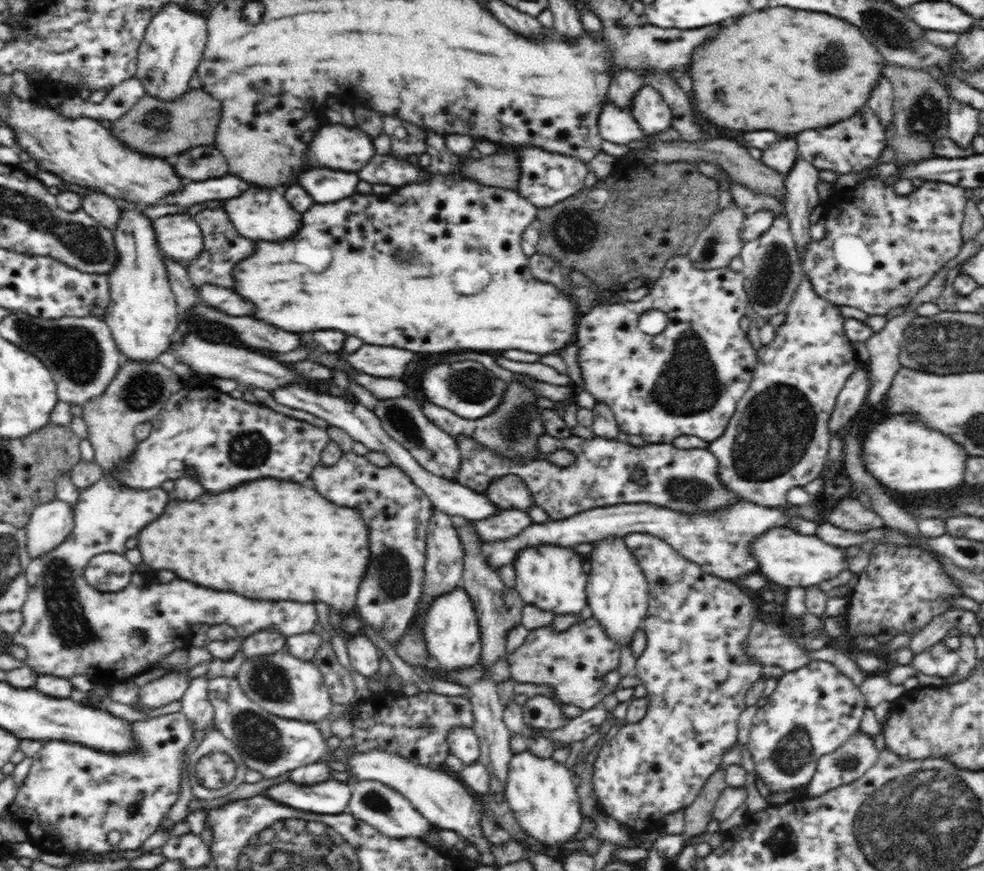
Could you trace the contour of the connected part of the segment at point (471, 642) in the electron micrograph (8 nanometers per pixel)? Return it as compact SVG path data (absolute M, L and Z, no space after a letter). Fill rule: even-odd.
M457 587L453 592L437 597L430 604L422 624L429 655L438 662L438 670L445 679L451 679L451 673L456 670L479 664L482 631L471 600L463 587Z

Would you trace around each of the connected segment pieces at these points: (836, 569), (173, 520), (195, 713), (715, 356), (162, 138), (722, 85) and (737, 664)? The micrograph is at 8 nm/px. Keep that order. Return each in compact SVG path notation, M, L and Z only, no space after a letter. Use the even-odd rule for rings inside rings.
M772 527L751 542L750 552L758 562L757 573L780 588L812 587L848 570L846 549L824 542L814 535L798 534L790 528Z
M260 478L252 482L244 482L238 486L238 490L232 490L230 494L202 494L194 502L178 502L175 498L170 498L170 504L164 508L164 514L144 526L137 535L138 547L141 552L144 564L154 570L172 570L177 579L189 582L196 582L206 588L214 590L226 590L226 592L236 592L236 594L254 600L278 600L290 602L324 602L338 613L350 614L356 606L356 592L363 582L368 566L371 562L371 551L368 544L368 525L364 522L362 515L354 508L338 506L324 498L317 490L310 489L302 485L301 482L286 482L277 478Z
M207 674L190 680L189 688L181 699L181 711L185 713L196 732L208 728L215 722L214 707L209 701L207 692L209 684Z
M688 254L680 255L679 257L668 258L668 262L664 264L662 270L662 276L655 279L649 293L645 295L642 300L634 303L628 301L626 303L613 303L611 305L594 305L593 309L587 315L583 315L582 318L580 318L574 343L580 350L577 361L583 376L582 389L590 392L597 402L601 402L612 409L619 430L626 434L642 436L645 442L650 444L671 444L674 438L684 434L698 436L705 442L710 443L724 434L724 430L726 430L726 426L728 426L728 422L736 410L738 400L741 400L742 394L744 394L750 386L752 374L757 362L757 352L752 348L752 344L748 341L748 337L744 331L740 329L740 320L742 320L742 316L744 316L744 310L746 310L746 304L749 301L743 285L744 279L742 271L739 273L731 271L728 266L714 268L714 270L696 270L689 261ZM648 310L661 310L665 312L668 317L666 328L664 328L660 334L656 334L656 336L644 334L644 332L638 328L638 318L640 318L640 314Z
M203 88L190 89L182 99L171 102L147 95L120 120L114 121L111 130L116 139L128 149L166 159L198 146L213 146L221 116L220 101Z
M772 8L742 16L732 26L694 52L690 76L694 82L694 104L698 112L718 126L730 130L772 130L798 134L802 130L826 128L842 122L862 108L878 78L884 74L884 58L850 22L810 10Z
M635 533L624 538L626 547L632 551L632 555L636 556L638 565L645 575L649 587L649 603L647 618L643 623L644 631L646 631L647 644L645 651L641 657L635 662L635 674L642 680L646 687L648 694L648 712L646 716L636 722L622 726L617 734L604 743L604 749L601 749L595 763L593 764L593 792L596 795L597 804L601 808L601 812L605 816L615 818L620 826L628 829L630 832L640 832L640 830L648 831L648 828L658 826L658 822L662 822L656 816L664 816L668 812L684 809L694 802L694 798L700 794L702 786L706 784L706 780L718 770L722 760L722 755L731 747L734 747L738 738L738 716L747 708L746 706L746 692L748 688L754 684L761 676L760 670L762 666L759 662L755 662L753 658L749 658L743 649L746 645L745 640L750 634L752 624L758 620L759 607L751 596L748 596L744 590L740 590L733 581L726 581L718 579L716 576L703 573L703 570L698 564L688 561L684 556L681 556L672 546L661 538L645 535L642 533Z

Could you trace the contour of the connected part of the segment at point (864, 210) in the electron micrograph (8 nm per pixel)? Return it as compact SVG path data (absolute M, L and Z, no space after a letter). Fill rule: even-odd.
M866 179L860 181L855 187L845 188L841 192L835 192L831 196L831 200L825 203L823 207L823 214L825 217L825 235L819 241L810 240L810 244L804 248L804 252L799 254L800 266L802 266L802 272L808 275L814 291L819 297L834 303L837 306L852 306L852 308L858 308L869 316L886 315L888 310L896 308L900 305L910 305L912 302L912 296L916 294L920 288L924 288L938 272L940 268L950 262L952 258L958 256L962 246L964 245L964 239L962 239L962 231L960 228L964 219L964 212L966 209L967 196L966 188L961 186L954 186L953 184L946 184L945 182L932 182L925 181L921 188L918 188L916 192L907 194L906 196L899 195L895 192L895 188L892 186L886 186L885 180L881 179Z

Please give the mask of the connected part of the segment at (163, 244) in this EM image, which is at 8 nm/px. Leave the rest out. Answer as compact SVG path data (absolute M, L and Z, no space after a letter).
M187 213L156 218L153 229L161 252L180 264L193 261L202 252L202 229Z

